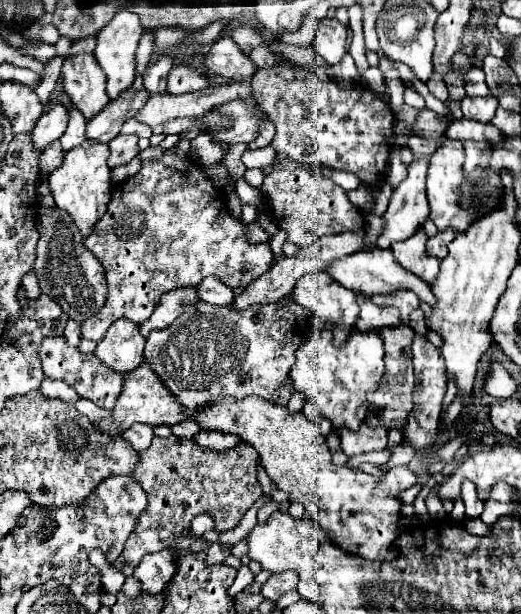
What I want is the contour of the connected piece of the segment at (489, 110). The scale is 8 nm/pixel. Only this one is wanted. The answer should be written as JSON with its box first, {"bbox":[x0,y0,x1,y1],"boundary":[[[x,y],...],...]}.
{"bbox":[461,95,499,123],"boundary":[[[485,95],[485,97],[465,97],[461,101],[461,109],[463,109],[463,117],[465,119],[473,119],[473,121],[481,121],[481,123],[489,123],[495,117],[495,109],[499,107],[497,97],[493,95]]]}

